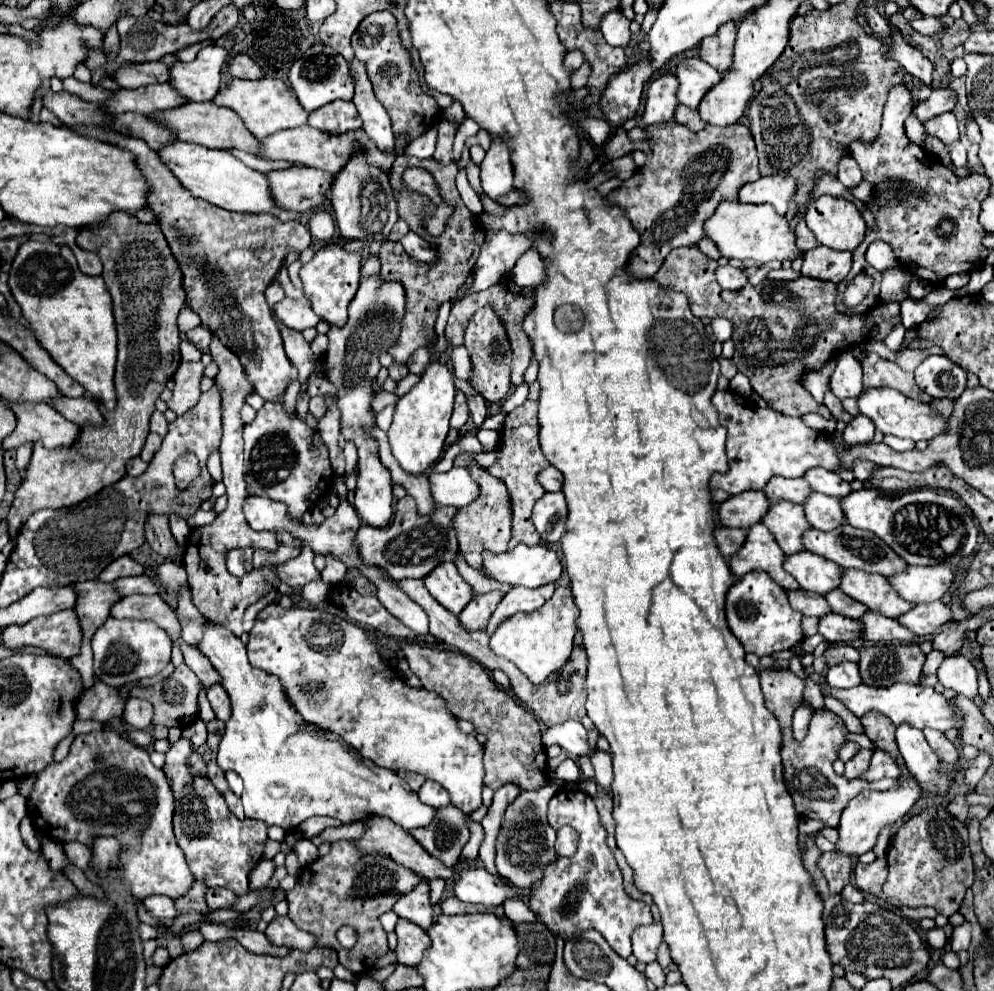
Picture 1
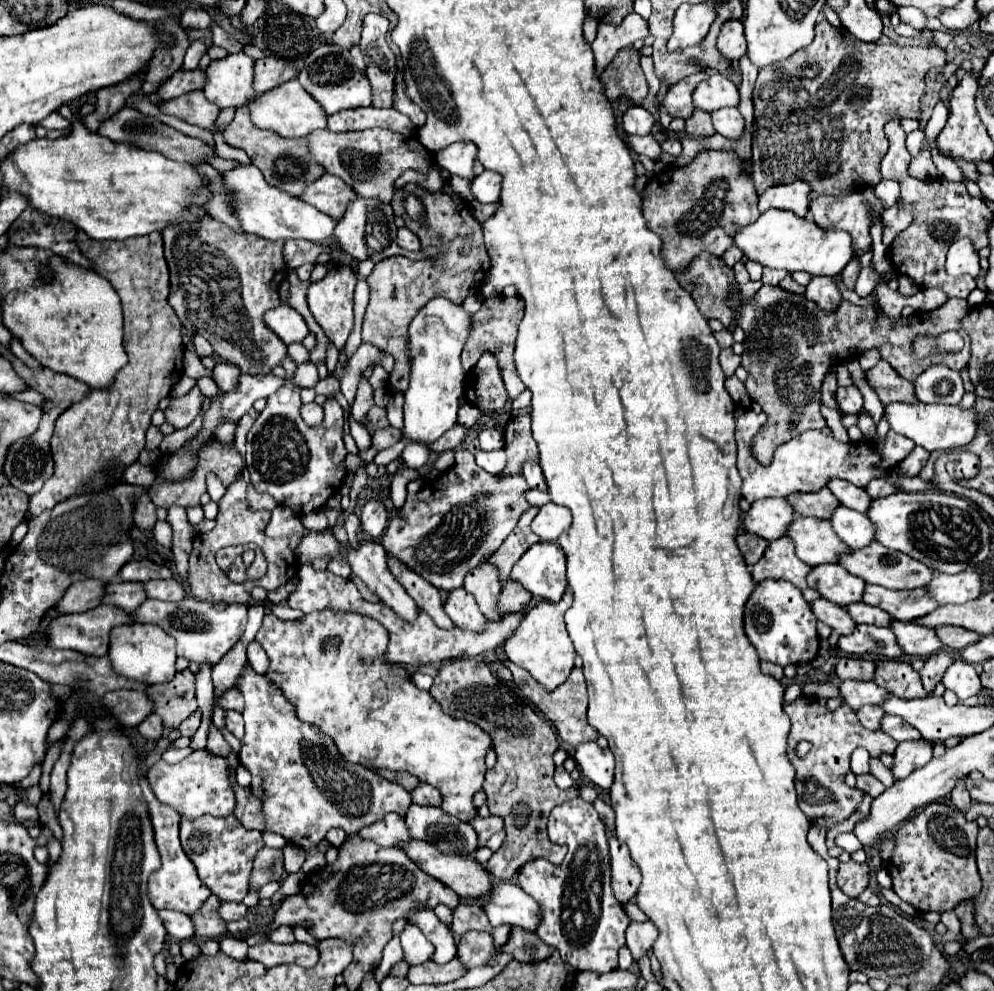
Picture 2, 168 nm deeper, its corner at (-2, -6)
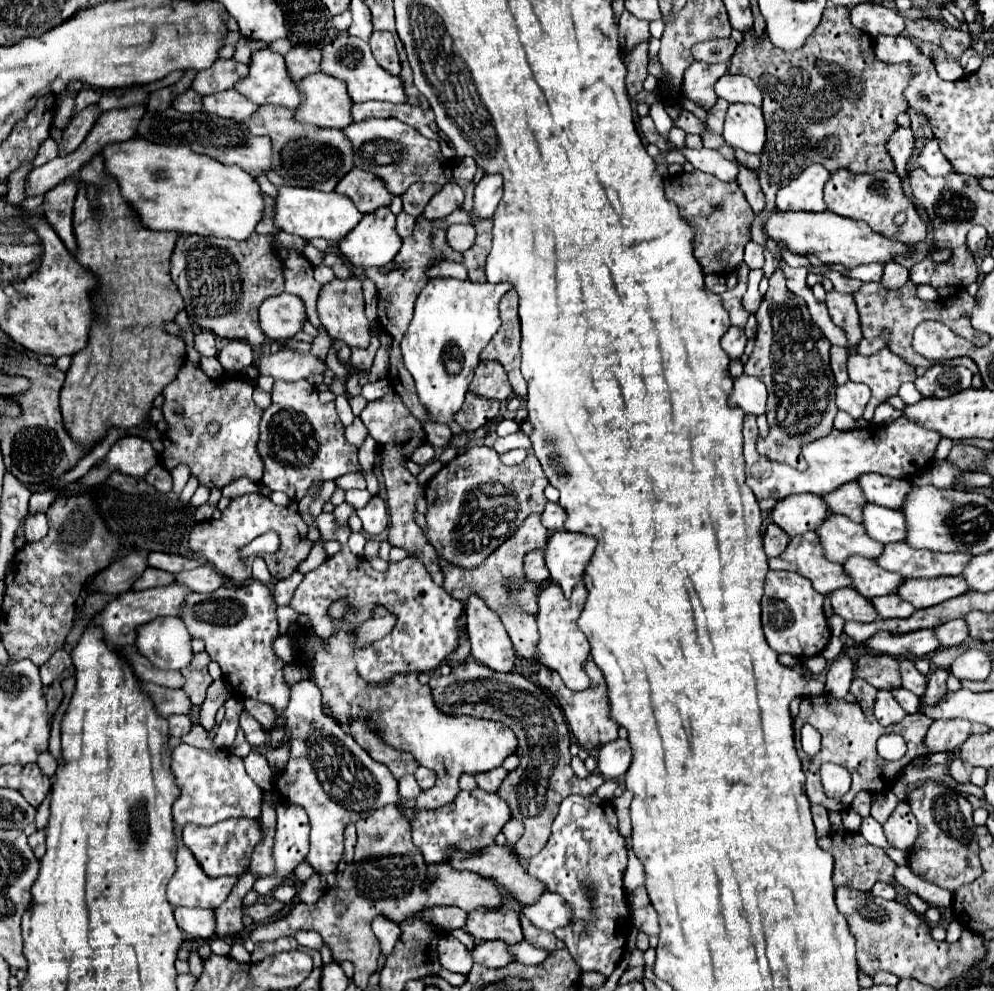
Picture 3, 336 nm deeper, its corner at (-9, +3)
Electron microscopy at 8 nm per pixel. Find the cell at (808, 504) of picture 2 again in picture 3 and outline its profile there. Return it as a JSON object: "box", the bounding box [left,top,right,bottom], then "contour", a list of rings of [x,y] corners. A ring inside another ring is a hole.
{"box":[823,483,867,523],"contour":[[[849,483],[837,489],[837,493],[829,493],[829,497],[823,497],[825,503],[833,513],[847,515],[851,521],[861,523],[863,521],[863,507],[867,505],[867,499],[863,495],[861,485]]]}

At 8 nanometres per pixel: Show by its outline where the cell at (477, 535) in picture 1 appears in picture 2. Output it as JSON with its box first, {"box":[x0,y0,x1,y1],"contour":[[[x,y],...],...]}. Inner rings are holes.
{"box":[464,558,502,618],"contour":[[[484,558],[476,568],[472,568],[464,578],[464,588],[474,594],[482,614],[490,618],[500,618],[496,612],[496,598],[502,588],[502,580],[498,576],[498,568],[490,562],[490,558]]]}

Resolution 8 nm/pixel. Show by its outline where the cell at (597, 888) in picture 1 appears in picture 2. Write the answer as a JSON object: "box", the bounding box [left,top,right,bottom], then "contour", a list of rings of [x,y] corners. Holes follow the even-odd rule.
{"box":[516,798,632,972],"contour":[[[574,798],[550,812],[548,836],[552,842],[568,846],[564,862],[554,866],[548,860],[534,860],[516,878],[520,888],[542,908],[536,934],[558,948],[562,960],[574,970],[612,972],[618,968],[618,950],[626,946],[624,932],[632,920],[612,894],[606,828],[590,802]]]}

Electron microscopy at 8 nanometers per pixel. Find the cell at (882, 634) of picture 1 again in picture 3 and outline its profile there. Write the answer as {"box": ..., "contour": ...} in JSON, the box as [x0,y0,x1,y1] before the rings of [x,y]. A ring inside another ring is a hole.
{"box":[935,619,969,647],"contour":[[[953,619],[937,627],[935,633],[937,633],[937,639],[941,641],[941,647],[955,647],[969,641],[969,629],[967,629],[965,619]]]}

